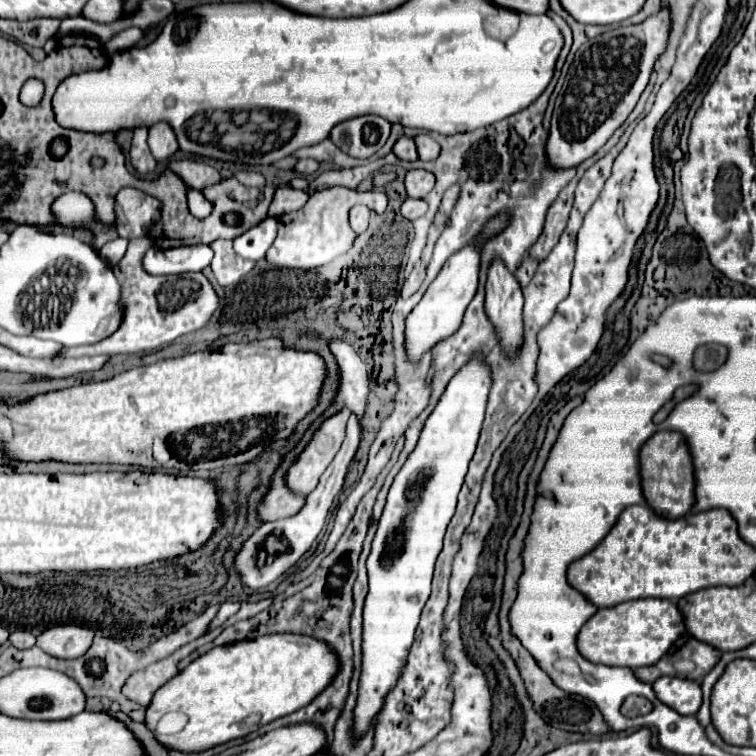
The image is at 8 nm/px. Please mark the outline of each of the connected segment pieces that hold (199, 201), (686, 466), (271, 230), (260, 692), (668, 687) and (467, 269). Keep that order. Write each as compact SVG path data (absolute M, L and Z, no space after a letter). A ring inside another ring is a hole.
M189 187L189 191L187 191L187 205L189 205L189 211L191 211L197 219L207 217L207 215L211 213L211 209L213 209L213 205L205 199L205 195L203 195L201 191L193 189L193 187Z
M657 431L655 435L651 435L639 449L639 475L643 497L655 515L661 515L663 519L677 519L691 511L695 503L693 463L689 447L681 433Z
M267 217L259 225L251 227L249 231L233 239L233 249L239 257L247 261L261 261L277 235L275 231L277 231L277 219Z
M265 635L249 641L237 641L231 645L215 647L207 651L205 655L197 657L193 663L189 663L179 675L175 675L171 681L167 681L163 687L159 687L147 707L145 725L147 729L155 729L157 721L169 713L169 711L181 711L189 717L183 731L175 735L155 735L155 739L165 749L175 749L181 753L201 753L211 747L223 745L231 739L239 739L249 735L251 731L257 731L259 727L285 717L309 703L329 679L333 679L333 671L337 671L337 657L329 647L323 643L317 643L317 639L299 637L299 635Z
M661 677L653 683L655 697L679 715L695 715L701 707L701 687L687 679Z
M479 243L477 247L461 249L453 255L435 281L425 291L423 299L413 307L413 311L405 319L405 355L407 359L417 365L425 353L429 353L437 343L451 337L463 321L463 313L477 291L477 275L479 275Z

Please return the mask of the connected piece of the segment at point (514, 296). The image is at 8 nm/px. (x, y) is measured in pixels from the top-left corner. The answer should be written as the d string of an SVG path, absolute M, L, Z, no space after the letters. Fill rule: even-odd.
M495 257L491 261L485 289L487 289L485 311L497 327L503 351L507 355L515 355L523 335L523 321L521 321L523 295L517 277L505 267L503 259Z

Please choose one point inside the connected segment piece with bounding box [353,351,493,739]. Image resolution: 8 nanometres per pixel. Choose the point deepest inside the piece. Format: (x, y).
(422, 499)

